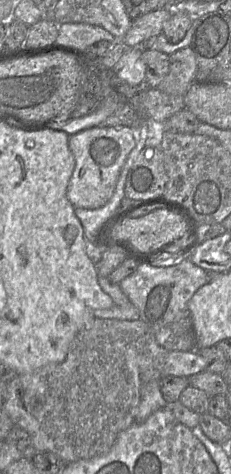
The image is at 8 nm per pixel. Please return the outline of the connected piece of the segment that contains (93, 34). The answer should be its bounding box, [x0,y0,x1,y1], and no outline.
[54,23,122,52]

